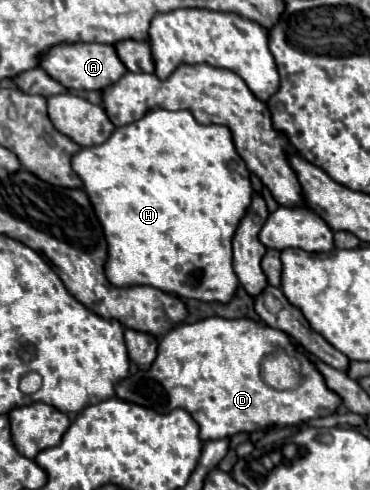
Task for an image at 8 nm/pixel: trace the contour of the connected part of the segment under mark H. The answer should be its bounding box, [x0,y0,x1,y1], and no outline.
[72,110,252,304]

